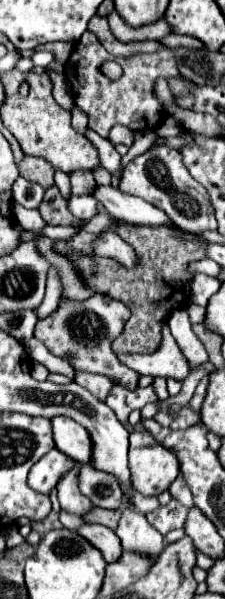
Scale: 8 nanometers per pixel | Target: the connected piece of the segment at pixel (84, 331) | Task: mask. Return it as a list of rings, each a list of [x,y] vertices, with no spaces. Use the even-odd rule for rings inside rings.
[[[94,294],[86,300],[62,298],[58,308],[46,320],[38,320],[34,336],[40,342],[44,342],[54,356],[66,360],[74,370],[96,372],[108,376],[110,380],[114,380],[116,384],[128,390],[136,390],[140,374],[124,366],[118,360],[118,356],[112,352],[112,342],[124,330],[128,318],[130,318],[130,308],[120,300],[112,300],[110,296]]]

